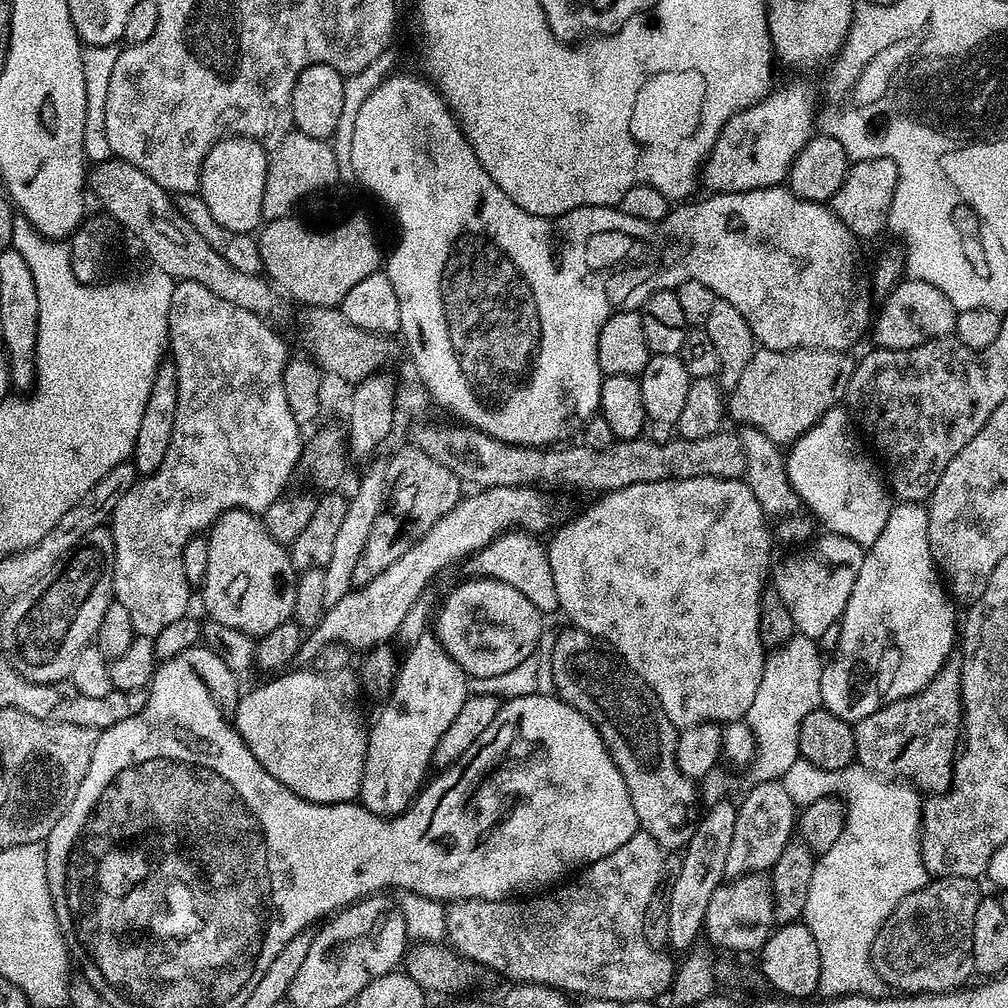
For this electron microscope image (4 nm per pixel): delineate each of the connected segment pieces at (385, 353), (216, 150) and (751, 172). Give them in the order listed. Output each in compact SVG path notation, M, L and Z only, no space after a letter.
M308 306L304 311L304 344L309 348L311 359L321 373L337 376L345 380L348 386L355 386L360 381L385 369L402 356L402 348L395 344L392 336L383 336L370 330L362 330L362 326L354 326L341 314L339 307L317 308Z
M227 136L206 154L200 171L199 195L226 230L255 233L262 224L262 190L266 190L269 149L248 136Z
M784 84L773 87L764 99L749 108L730 117L720 131L720 137L714 142L702 165L702 184L713 193L749 192L755 188L774 188L783 185L788 178L788 171L802 146L812 139L812 119L816 116L816 96L808 84Z

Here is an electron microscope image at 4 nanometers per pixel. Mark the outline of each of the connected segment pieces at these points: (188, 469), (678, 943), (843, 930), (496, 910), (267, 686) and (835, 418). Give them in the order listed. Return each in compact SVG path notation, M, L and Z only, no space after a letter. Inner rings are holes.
M181 280L172 289L170 298L170 314L168 315L168 342L171 363L176 366L178 374L178 418L174 418L174 438L170 438L170 450L166 450L166 458L162 458L162 466L156 472L137 479L136 483L117 502L110 517L110 527L114 538L114 570L112 571L112 594L115 603L126 606L130 619L134 622L134 630L138 636L154 637L158 630L170 626L170 622L182 618L189 611L188 591L190 585L186 574L182 574L182 554L186 546L198 535L207 533L217 518L224 512L235 508L244 508L248 512L262 514L276 499L285 495L289 487L288 479L297 471L300 463L301 425L294 422L294 414L290 414L290 406L286 403L286 389L282 387L282 374L290 359L284 340L271 328L269 321L263 316L255 316L250 310L242 310L242 306L234 306L230 302L218 298L218 294L210 294L206 286L198 286L198 282Z
M720 798L716 805L709 807L703 815L699 817L698 823L693 827L692 837L687 846L682 849L682 870L671 881L672 889L666 892L668 902L668 944L671 947L688 950L697 943L696 939L701 939L704 930L704 919L706 918L706 906L710 906L710 897L714 890L723 884L726 877L726 854L730 850L730 842L734 838L734 822L738 811L735 803L731 804L728 798Z
M799 758L787 770L782 783L786 794L790 794L797 806L818 802L818 798L827 796L835 796L844 801L842 838L838 838L838 842L834 842L830 850L819 853L814 874L810 878L802 917L802 923L810 930L810 934L814 934L814 942L818 942L818 954L822 958L819 995L824 998L865 996L883 1000L889 995L890 989L872 965L874 938L878 938L878 930L882 930L886 918L894 914L898 902L914 894L914 890L925 888L930 879L920 853L921 793L907 782L878 776L856 762L849 768L831 772L822 770L803 758Z
M637 830L630 842L622 842L614 854L606 854L598 862L589 864L575 878L561 883L547 894L536 894L531 898L449 903L446 908L446 940L455 951L479 964L481 969L493 968L509 976L512 982L545 984L565 994L577 992L580 998L593 996L621 1002L656 1000L671 989L672 975L676 972L676 964L667 956L667 951L651 948L642 934L646 906L657 895L659 888L656 887L663 872L664 856L660 844L654 842L648 832Z
M351 667L346 670L338 670L338 674L333 676L324 676L315 670L307 670L308 672L292 671L288 670L283 674L276 674L265 679L268 680L265 684L258 685L253 692L248 692L241 698L240 705L236 708L236 716L234 715L235 730L242 738L242 742L246 742L250 754L254 754L256 761L274 778L278 778L278 782L282 782L291 792L298 794L301 800L309 800L315 804L347 804L355 801L359 797L360 787L362 786L364 759L368 749L368 728L366 727L366 720L364 724L363 718L360 717L360 696L362 697L360 677Z
M847 407L830 409L787 449L787 470L792 489L799 496L801 505L805 509L808 507L807 511L817 521L820 519L828 524L828 532L867 546L874 543L878 534L882 534L892 513L894 500L882 479L881 469L876 469L871 458L860 449L856 441L857 433L854 428L852 433L851 427Z

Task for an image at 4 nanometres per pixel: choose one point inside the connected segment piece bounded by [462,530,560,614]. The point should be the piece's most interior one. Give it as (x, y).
(515, 558)

